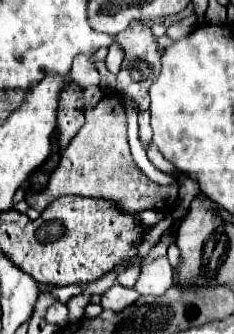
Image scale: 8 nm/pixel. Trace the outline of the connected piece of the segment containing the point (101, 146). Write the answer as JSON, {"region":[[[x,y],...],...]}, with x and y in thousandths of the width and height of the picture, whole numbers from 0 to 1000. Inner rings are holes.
{"region":[[[509,278],[449,284],[397,326],[363,332],[363,374],[303,416],[261,488],[218,518],[218,536],[175,578],[145,578],[124,542],[103,551],[111,605],[167,638],[218,614],[218,602],[269,584],[338,584],[389,596],[457,596],[491,608],[509,638],[585,638],[603,626],[705,632],[756,608],[756,560],[688,560],[645,548],[577,494],[551,428],[534,422],[534,326]]]}

